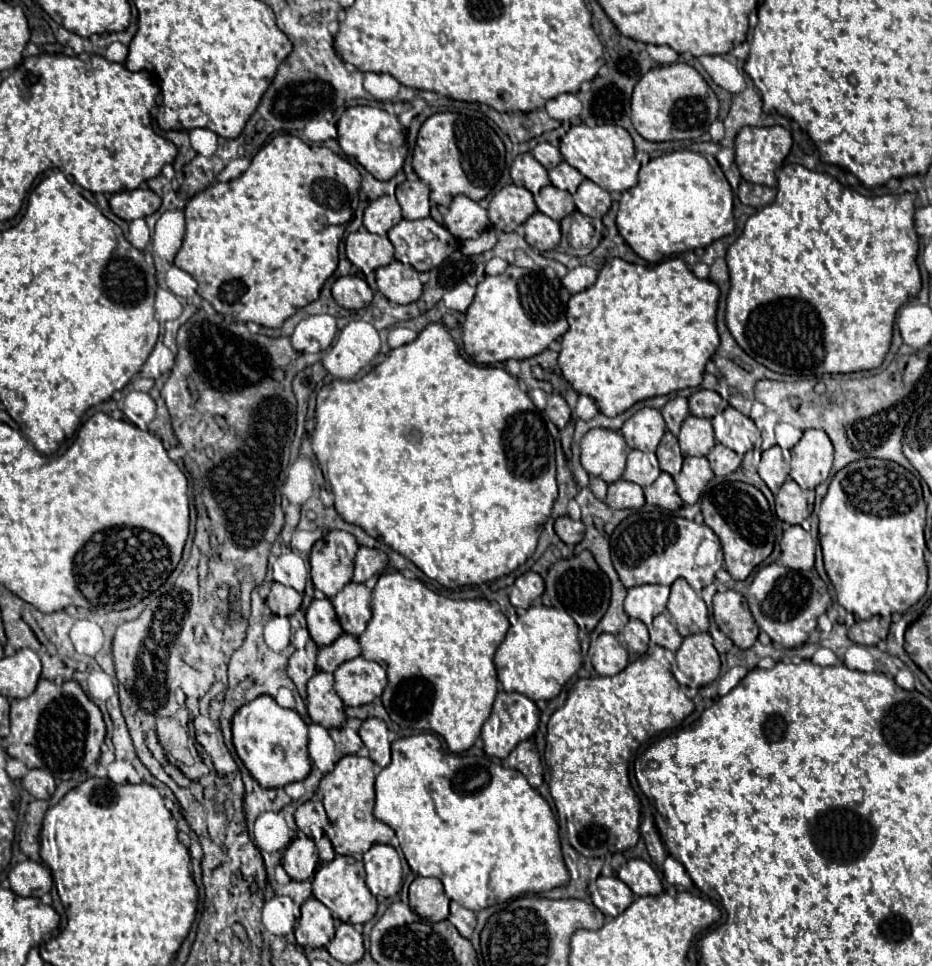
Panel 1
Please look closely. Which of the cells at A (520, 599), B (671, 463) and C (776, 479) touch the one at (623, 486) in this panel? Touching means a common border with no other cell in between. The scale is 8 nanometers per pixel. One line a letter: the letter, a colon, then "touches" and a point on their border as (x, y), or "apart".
A: apart
B: apart
C: apart

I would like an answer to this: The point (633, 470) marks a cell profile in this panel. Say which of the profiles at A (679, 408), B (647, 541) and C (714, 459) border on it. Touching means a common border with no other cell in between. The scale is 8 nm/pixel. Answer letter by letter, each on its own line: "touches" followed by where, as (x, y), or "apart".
A: apart
B: apart
C: apart

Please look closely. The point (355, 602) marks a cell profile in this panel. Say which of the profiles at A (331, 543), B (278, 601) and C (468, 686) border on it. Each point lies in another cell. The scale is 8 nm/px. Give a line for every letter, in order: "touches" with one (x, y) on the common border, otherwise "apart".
A: touches (341, 589)
B: apart
C: touches (370, 608)

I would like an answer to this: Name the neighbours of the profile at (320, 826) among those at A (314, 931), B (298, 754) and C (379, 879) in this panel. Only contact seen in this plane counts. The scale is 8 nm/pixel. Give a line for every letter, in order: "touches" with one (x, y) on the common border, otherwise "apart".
A: apart
B: apart
C: apart

